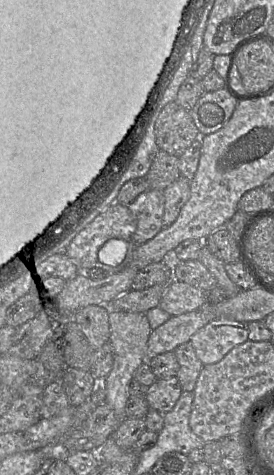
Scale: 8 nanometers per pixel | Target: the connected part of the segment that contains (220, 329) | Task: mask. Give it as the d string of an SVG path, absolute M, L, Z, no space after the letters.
M214 319L190 340L203 365L215 364L227 353L248 340L248 324L231 319Z

